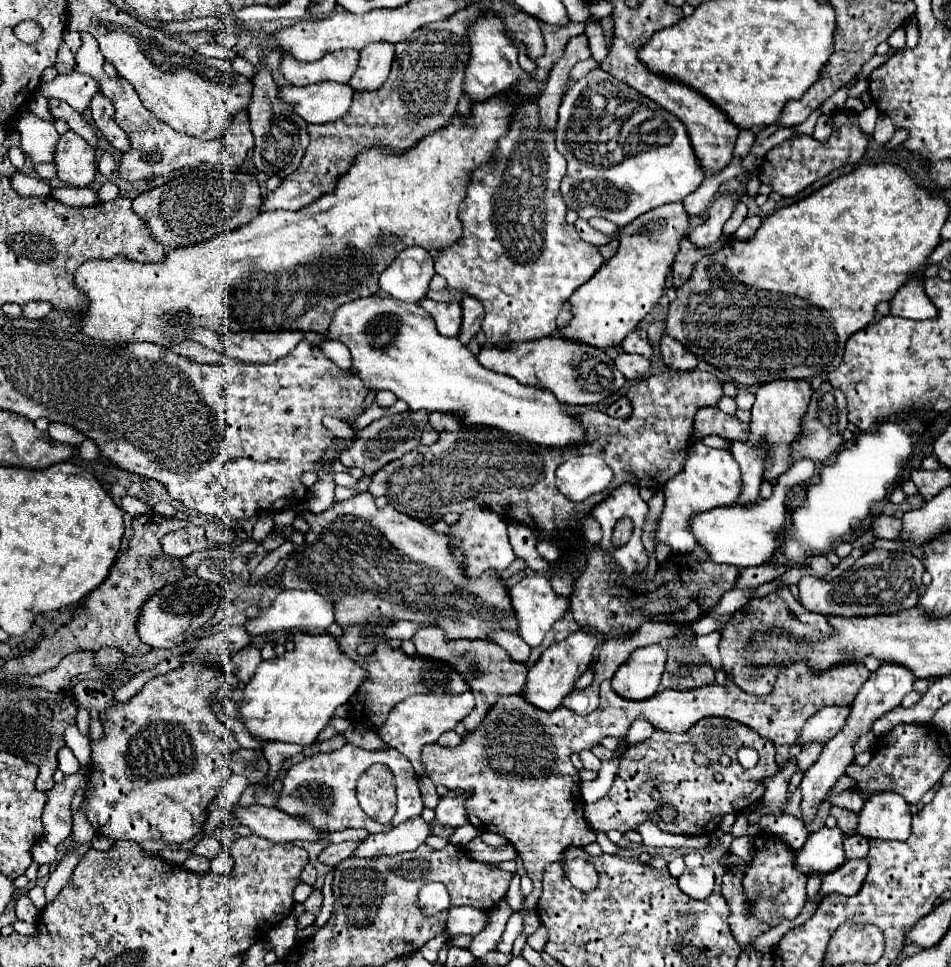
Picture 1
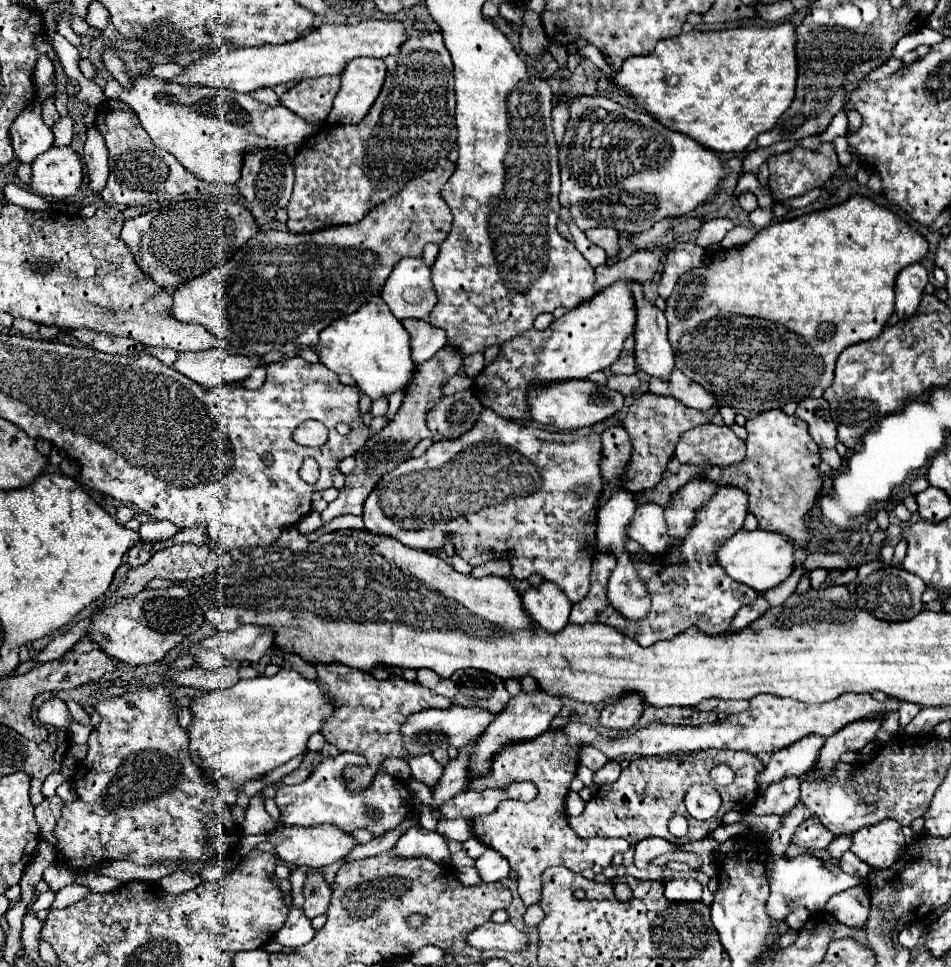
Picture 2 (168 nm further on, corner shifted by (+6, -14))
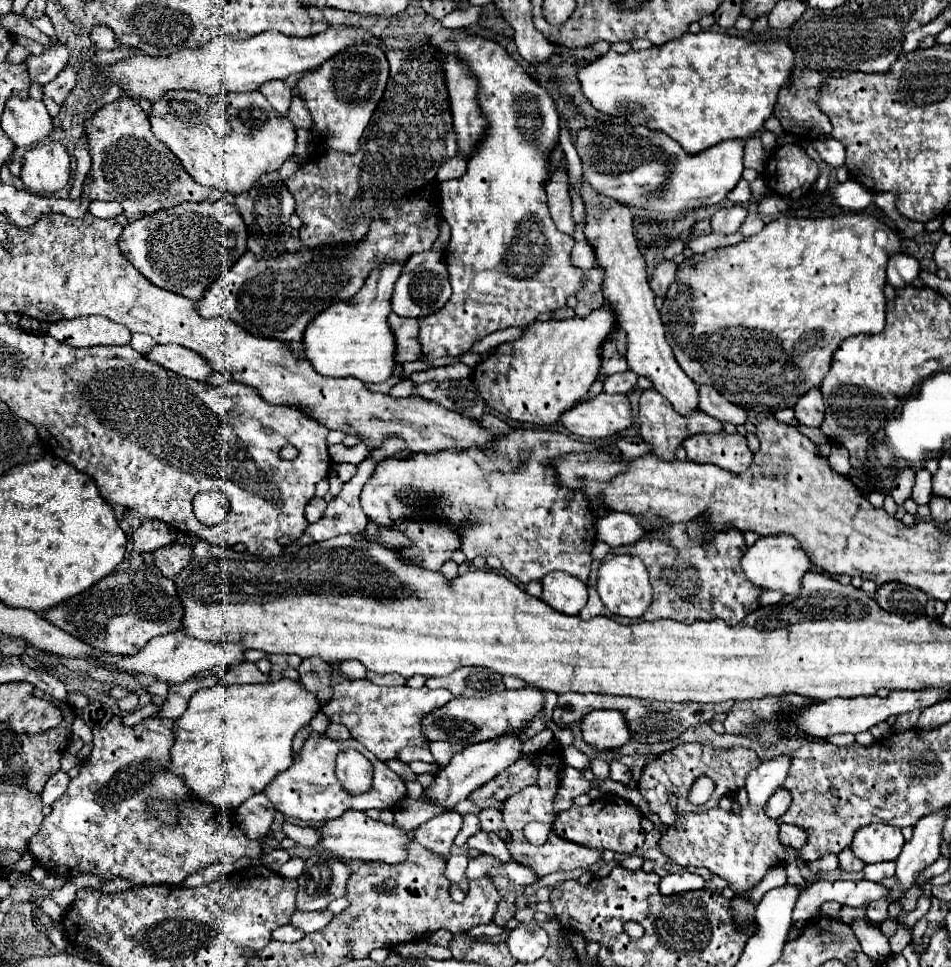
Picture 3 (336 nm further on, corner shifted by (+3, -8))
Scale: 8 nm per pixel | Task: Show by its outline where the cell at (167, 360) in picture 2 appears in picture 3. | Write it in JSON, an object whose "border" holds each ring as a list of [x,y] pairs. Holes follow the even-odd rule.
{"border":[[[133,335],[133,339],[131,339],[131,347],[135,349],[135,351],[139,351],[139,353],[149,353],[151,349],[153,349],[153,345],[155,345],[155,341],[151,341],[151,337],[147,337],[147,335]]]}

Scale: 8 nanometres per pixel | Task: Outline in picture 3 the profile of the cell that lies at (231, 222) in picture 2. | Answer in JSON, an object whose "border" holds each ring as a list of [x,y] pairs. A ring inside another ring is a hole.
{"border":[[[225,199],[213,203],[185,201],[151,215],[143,215],[141,219],[129,223],[121,233],[119,249],[127,257],[127,261],[131,261],[139,269],[139,273],[143,273],[153,285],[197,301],[207,289],[207,285],[215,281],[221,273],[225,273],[231,265],[235,265],[235,261],[247,251],[247,237],[249,237],[247,225],[241,213],[237,211],[235,205],[227,203]]]}

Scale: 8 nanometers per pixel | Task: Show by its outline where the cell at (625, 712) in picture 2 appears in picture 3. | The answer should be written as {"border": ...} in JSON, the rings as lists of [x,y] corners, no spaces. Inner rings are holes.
{"border":[[[611,709],[591,711],[587,717],[583,717],[581,729],[583,739],[599,749],[617,749],[625,745],[631,737],[625,715]]]}

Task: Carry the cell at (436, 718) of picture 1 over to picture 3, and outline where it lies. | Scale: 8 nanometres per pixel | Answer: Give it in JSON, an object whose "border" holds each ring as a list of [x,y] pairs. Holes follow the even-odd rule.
{"border":[[[527,687],[519,691],[501,691],[481,699],[451,699],[447,705],[427,713],[421,719],[421,729],[427,741],[449,741],[457,745],[471,745],[499,737],[509,731],[527,729],[531,719],[541,711],[543,695],[539,689]]]}

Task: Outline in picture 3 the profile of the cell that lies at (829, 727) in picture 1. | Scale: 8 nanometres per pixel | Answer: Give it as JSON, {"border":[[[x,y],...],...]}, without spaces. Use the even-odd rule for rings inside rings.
{"border":[[[779,755],[769,761],[763,761],[757,769],[749,773],[745,781],[745,789],[749,793],[749,807],[741,807],[741,815],[733,815],[731,811],[723,811],[719,807],[697,815],[683,815],[681,821],[671,825],[667,835],[663,835],[659,841],[663,853],[673,863],[681,867],[707,867],[729,883],[729,889],[733,891],[729,911],[733,915],[737,931],[743,935],[751,933],[755,925],[755,905],[747,899],[749,891],[759,885],[759,881],[767,875],[771,867],[783,865],[787,861],[785,849],[777,837],[779,823],[765,815],[763,805],[775,793],[775,789],[783,785],[789,767],[791,755]]]}

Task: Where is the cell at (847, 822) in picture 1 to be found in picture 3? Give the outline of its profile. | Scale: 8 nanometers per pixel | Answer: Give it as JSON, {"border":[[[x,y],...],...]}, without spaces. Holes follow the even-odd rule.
{"border":[[[779,825],[779,841],[783,845],[801,849],[803,845],[807,845],[807,831],[803,827],[795,827],[795,825]]]}

